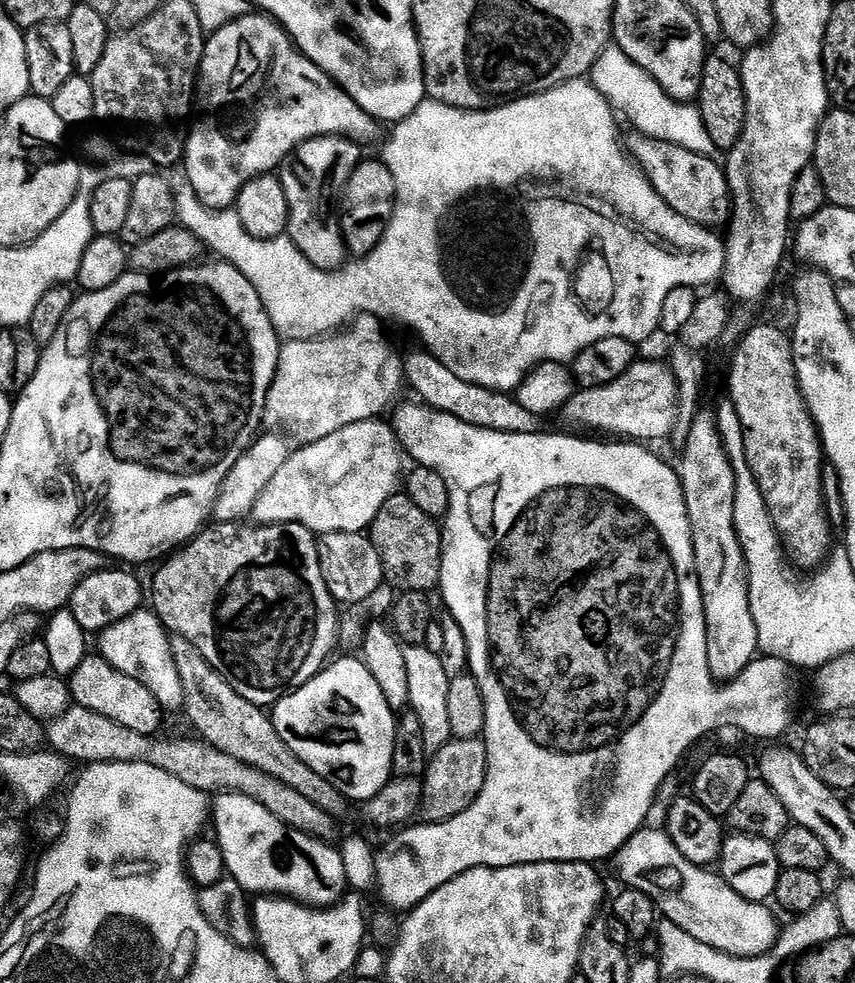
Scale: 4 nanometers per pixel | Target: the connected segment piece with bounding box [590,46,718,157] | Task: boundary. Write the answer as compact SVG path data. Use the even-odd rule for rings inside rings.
M609 46L596 59L596 65L590 73L591 83L607 98L617 113L628 115L630 123L637 133L651 136L667 144L677 144L691 152L703 156L715 157L718 147L712 138L710 125L698 109L684 102L677 102L668 95L668 91L651 76L645 68L638 66L619 46Z

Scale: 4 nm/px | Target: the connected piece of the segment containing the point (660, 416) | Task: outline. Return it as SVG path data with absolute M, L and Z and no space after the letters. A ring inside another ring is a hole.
M644 360L632 365L632 369L622 378L609 384L588 386L588 389L577 391L576 395L562 409L565 416L572 424L581 424L584 428L597 428L600 434L615 434L620 438L631 438L636 442L653 442L668 436L676 428L676 419L680 416L682 401L680 388L676 383L676 376L667 363L659 364L656 360Z

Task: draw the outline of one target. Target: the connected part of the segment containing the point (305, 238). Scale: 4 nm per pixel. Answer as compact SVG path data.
M319 136L306 141L294 153L296 176L300 179L300 204L298 200L290 228L293 233L296 231L300 235L300 250L315 268L335 270L343 268L346 263L344 255L349 255L350 249L344 239L346 212L341 204L356 167L362 163L360 148L357 141L342 136Z

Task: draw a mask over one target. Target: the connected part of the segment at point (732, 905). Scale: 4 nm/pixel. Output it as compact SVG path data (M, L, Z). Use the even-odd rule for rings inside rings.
M660 830L648 831L636 832L614 858L618 876L627 887L639 889L643 876L657 874L660 889L676 892L680 914L689 921L686 932L710 948L740 957L762 956L775 949L778 927L770 907L744 900L728 880L720 884L717 873L686 859L673 837Z

